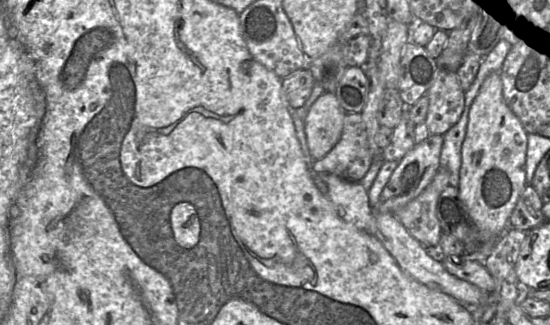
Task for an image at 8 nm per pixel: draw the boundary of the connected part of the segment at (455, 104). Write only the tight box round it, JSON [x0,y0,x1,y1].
[424,69,464,135]

